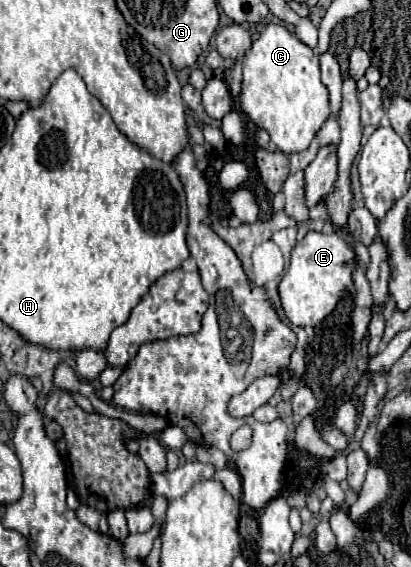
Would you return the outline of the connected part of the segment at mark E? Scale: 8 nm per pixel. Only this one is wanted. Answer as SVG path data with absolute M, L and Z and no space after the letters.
M310 231L294 247L290 269L286 271L286 275L278 285L282 307L288 319L300 327L320 325L334 311L334 307L346 295L346 291L354 289L352 269L356 263L358 263L356 253L338 233Z

